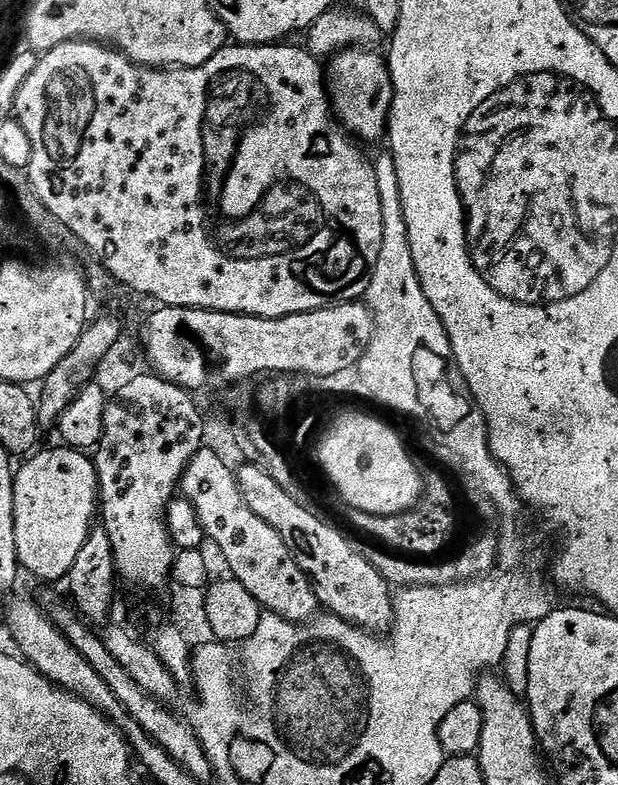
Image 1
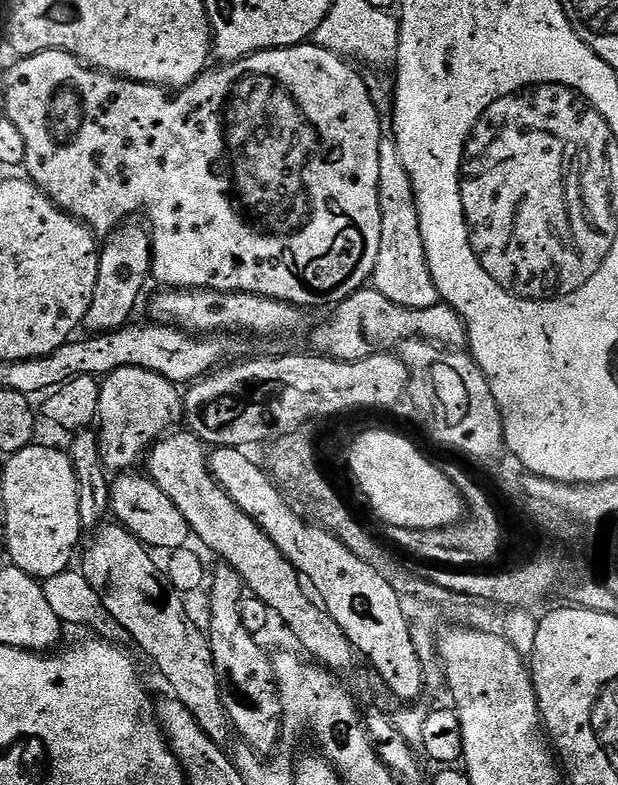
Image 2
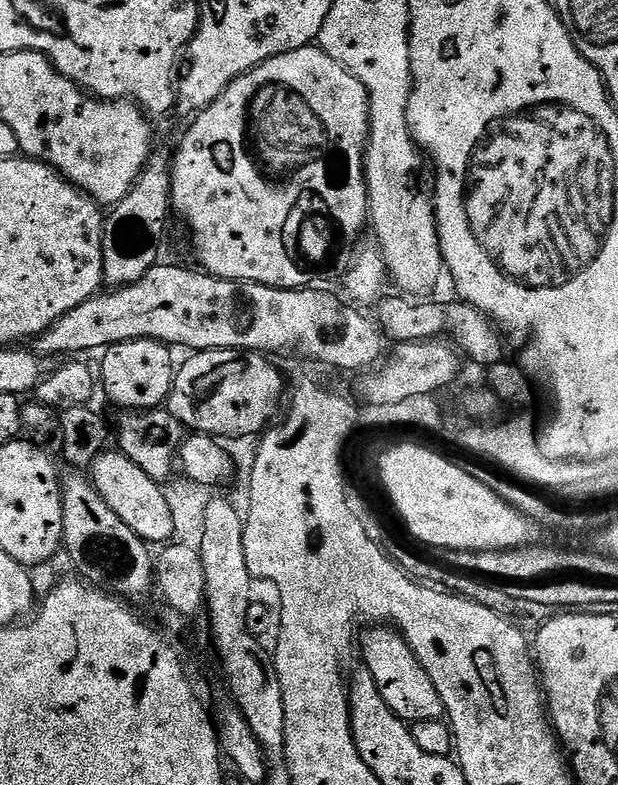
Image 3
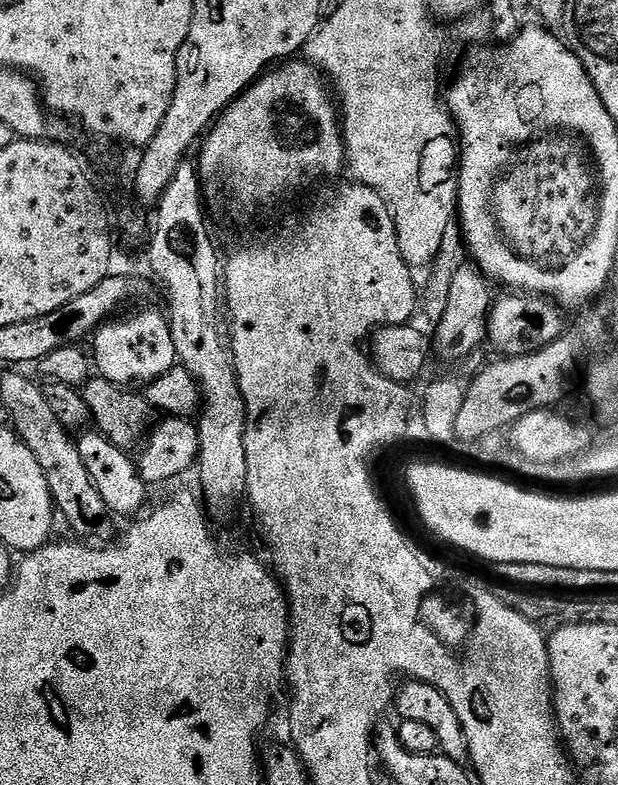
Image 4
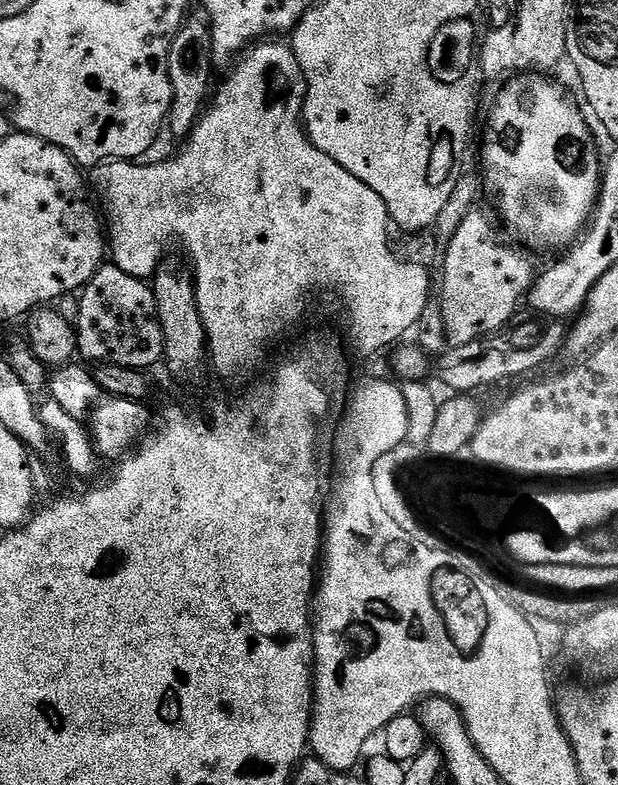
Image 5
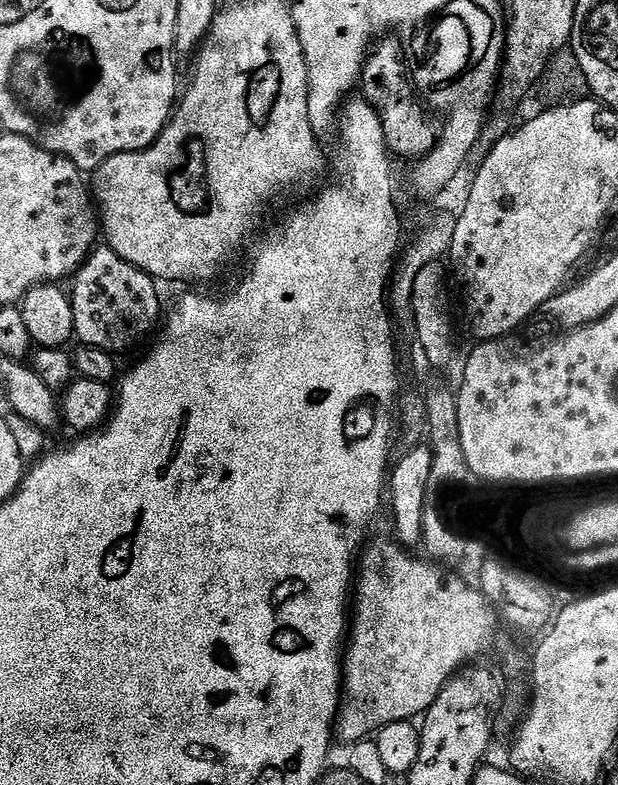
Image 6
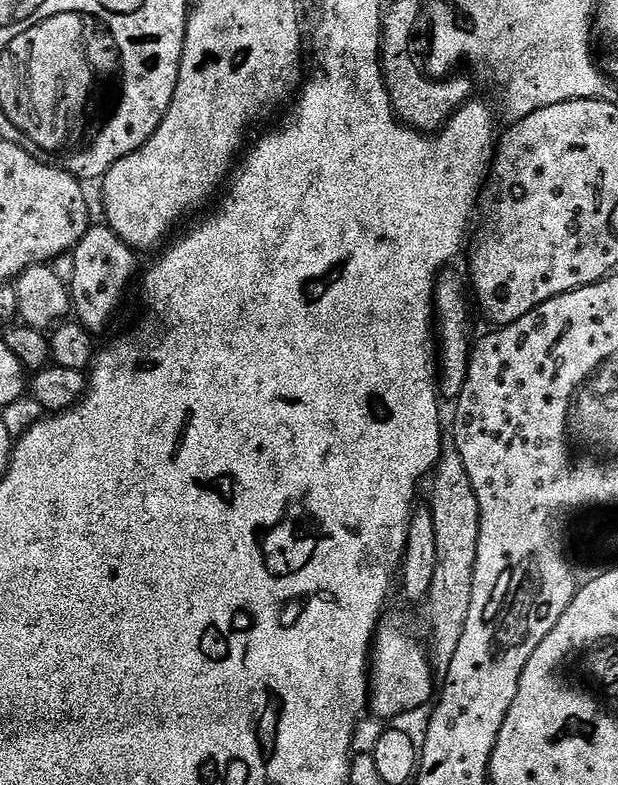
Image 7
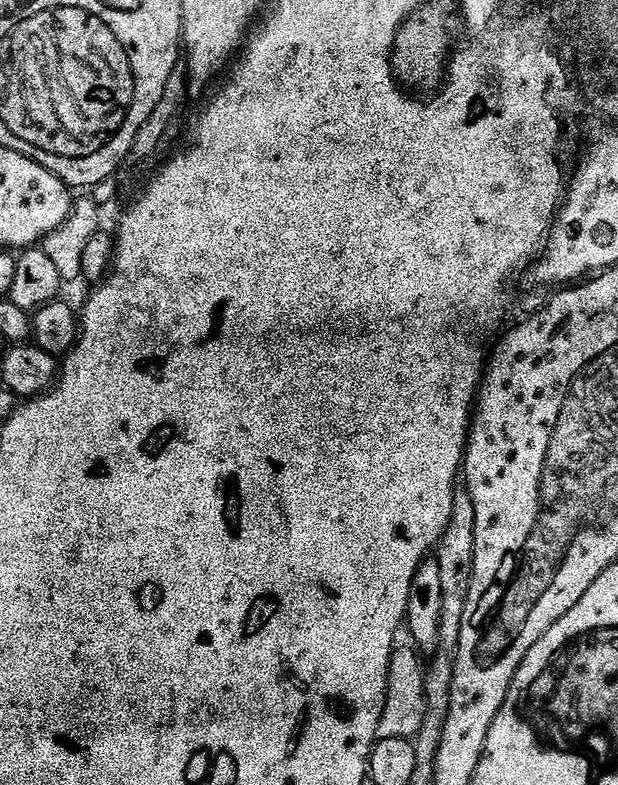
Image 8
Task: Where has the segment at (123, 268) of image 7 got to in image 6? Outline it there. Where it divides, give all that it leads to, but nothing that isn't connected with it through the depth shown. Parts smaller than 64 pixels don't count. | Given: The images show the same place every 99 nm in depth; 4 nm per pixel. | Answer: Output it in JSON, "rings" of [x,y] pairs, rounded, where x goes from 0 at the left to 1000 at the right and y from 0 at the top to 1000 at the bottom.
{"rings":[[[170,311],[157,312],[149,318],[131,336],[128,345],[121,348],[115,362],[121,432],[129,433],[131,439],[183,451],[207,448],[212,443],[223,442],[252,417],[252,422],[261,417],[262,397],[259,403],[259,372],[252,368],[257,367],[254,358],[233,345],[210,338],[202,330],[191,327],[191,324]]]}

